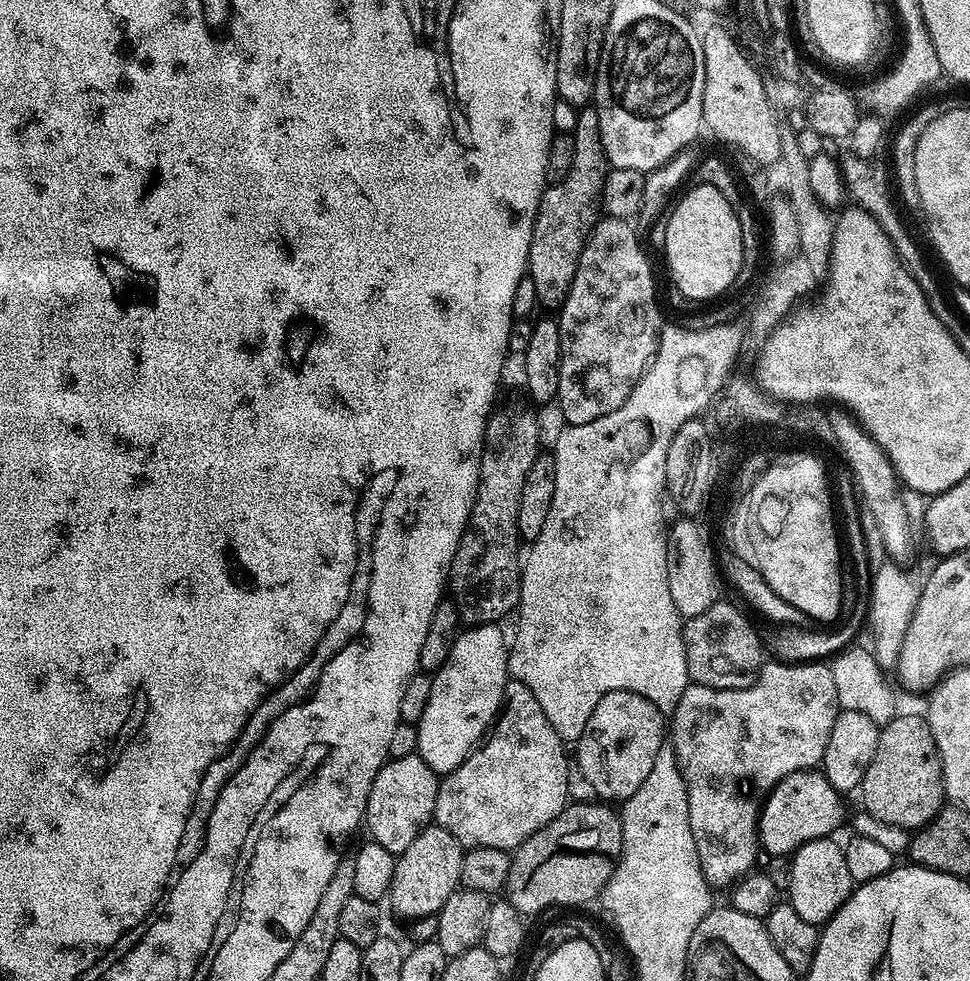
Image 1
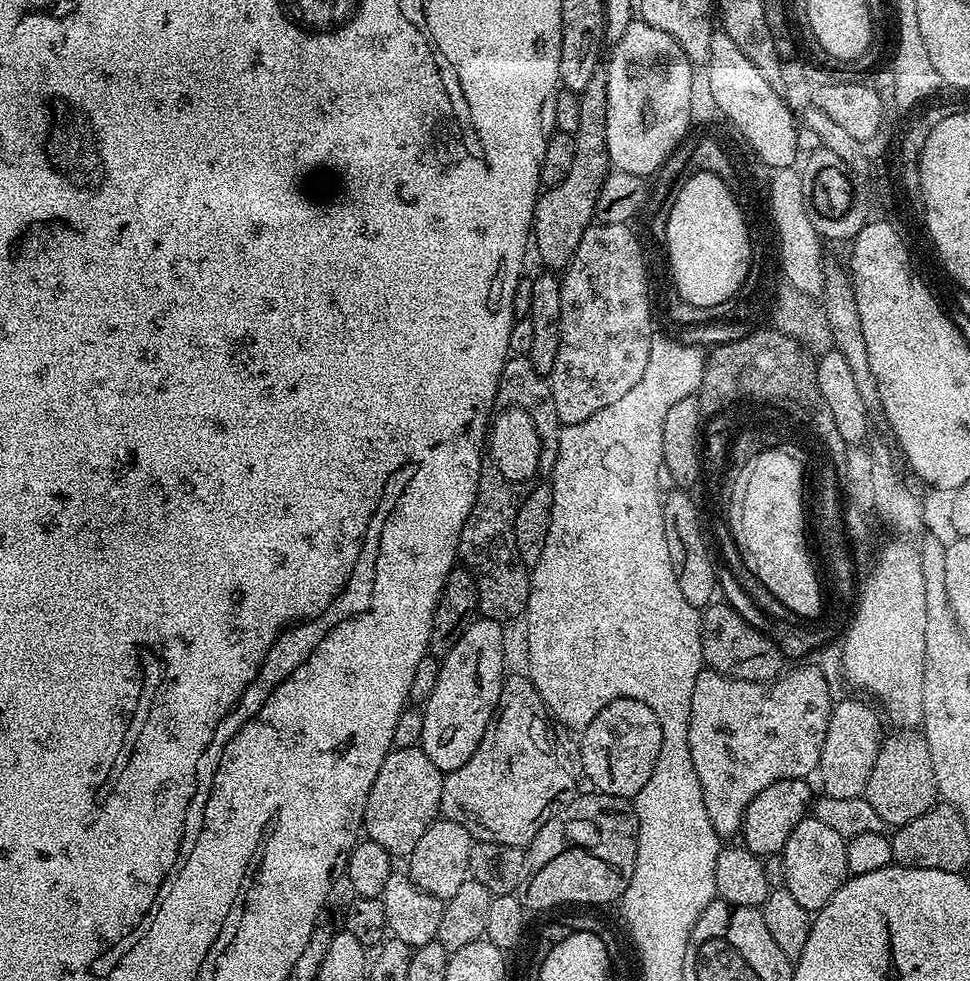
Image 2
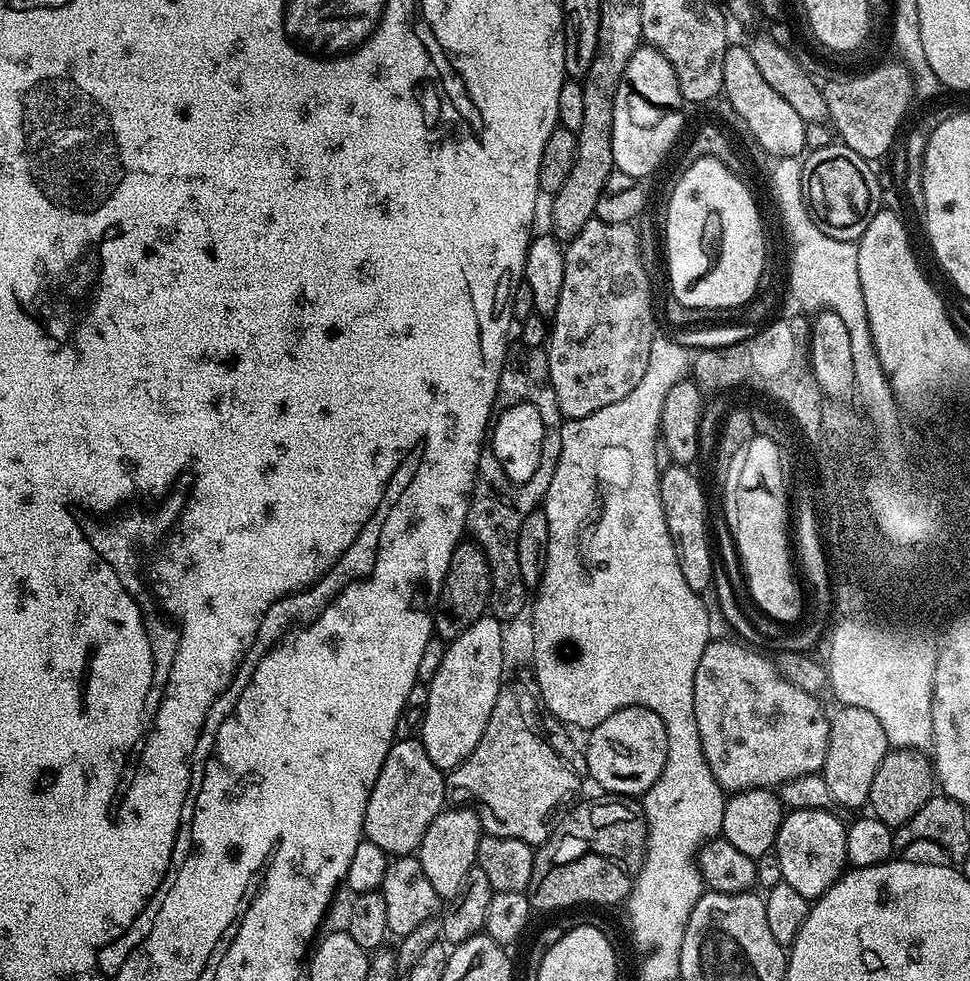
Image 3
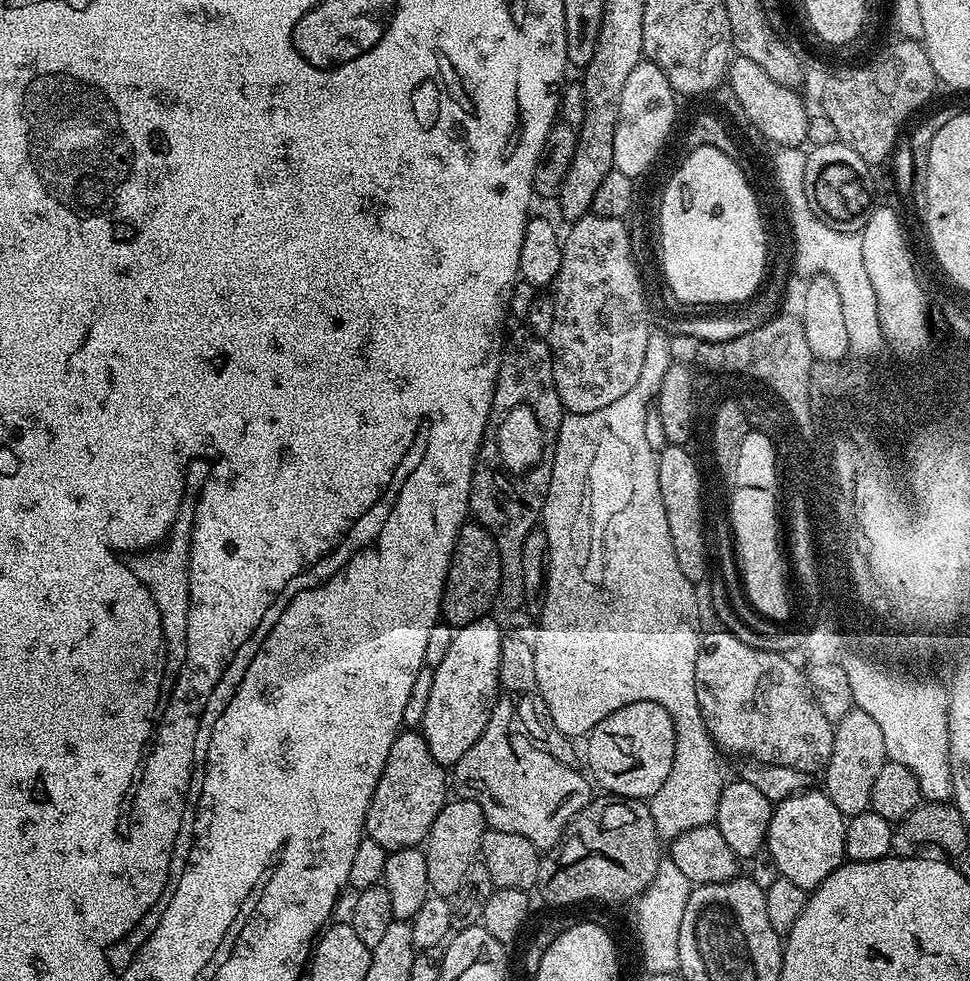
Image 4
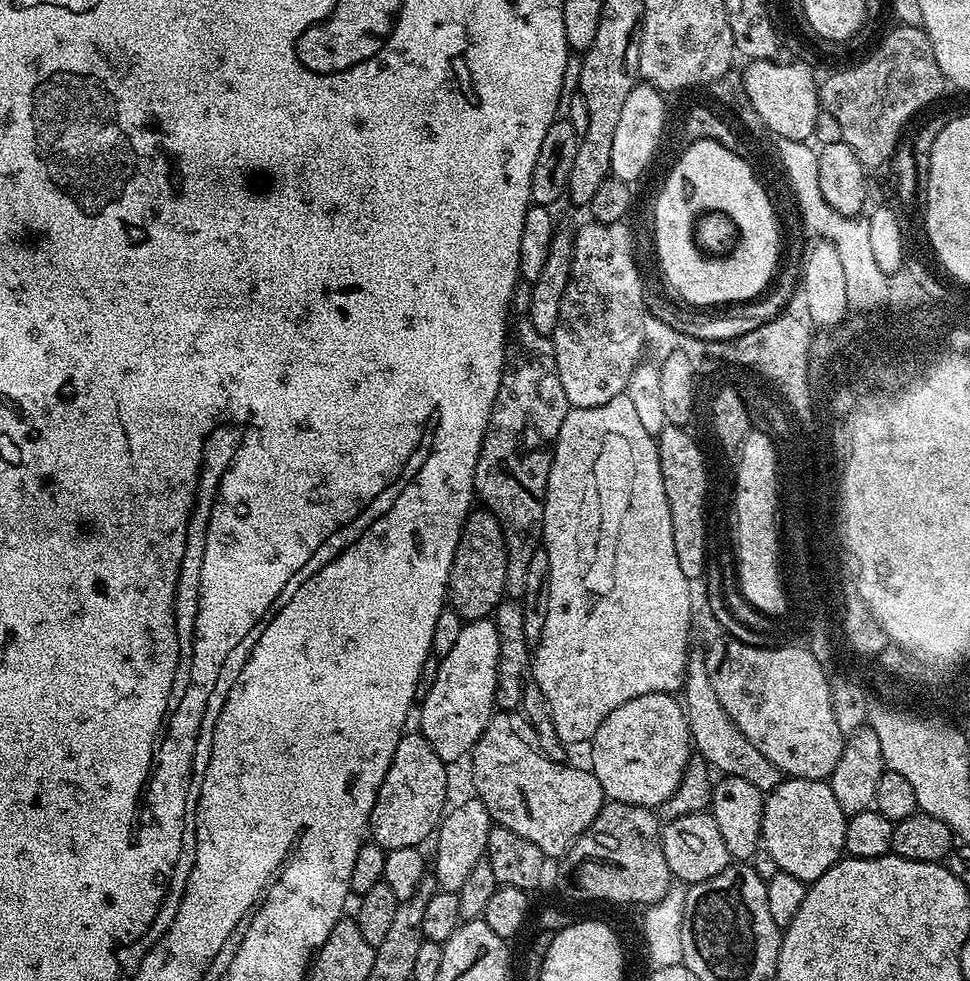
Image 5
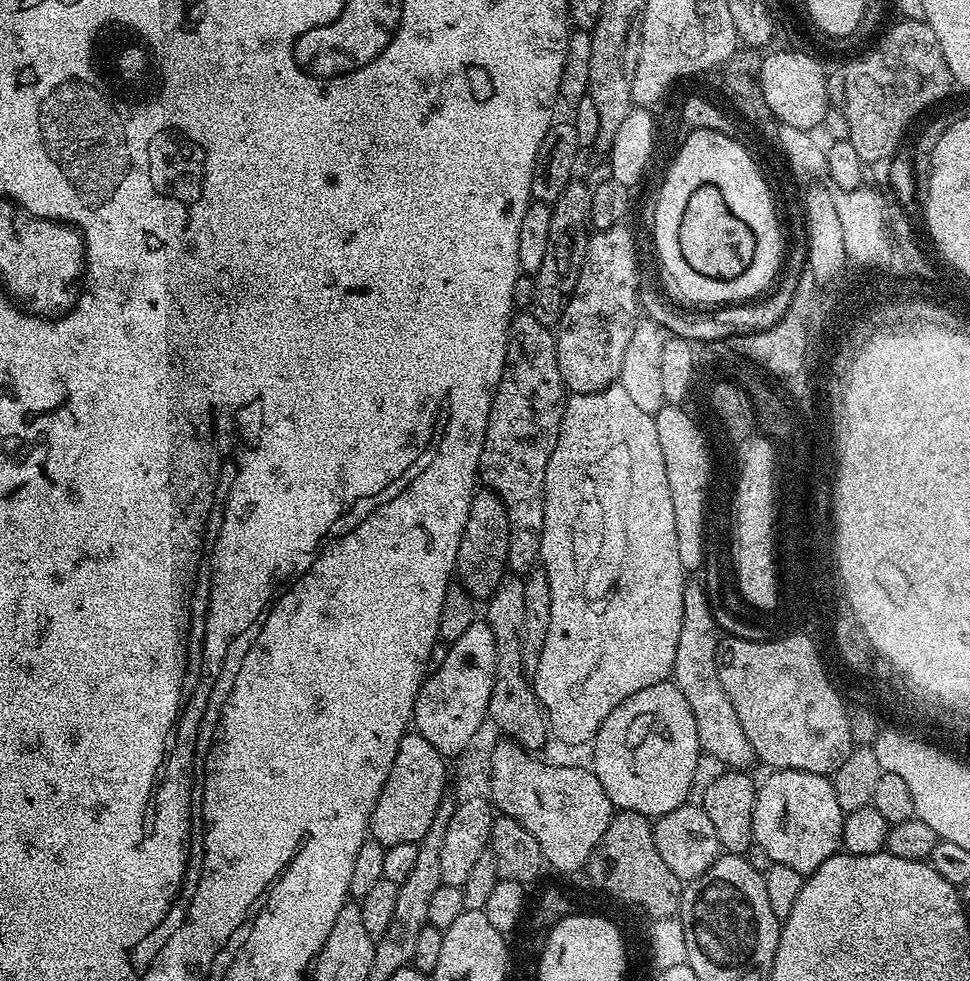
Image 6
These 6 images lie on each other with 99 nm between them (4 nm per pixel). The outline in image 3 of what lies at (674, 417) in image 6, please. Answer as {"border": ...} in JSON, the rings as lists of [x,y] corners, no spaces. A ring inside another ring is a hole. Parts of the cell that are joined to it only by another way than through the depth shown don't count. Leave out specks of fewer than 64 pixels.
{"border":[[[673,466],[660,474],[660,497],[662,498],[662,510],[666,514],[666,526],[670,530],[670,538],[674,542],[674,550],[678,558],[678,566],[682,570],[682,578],[686,578],[686,586],[690,590],[704,594],[712,584],[712,556],[714,560],[714,548],[710,543],[710,519],[708,520],[708,500],[704,497],[704,488],[700,485],[698,477],[692,473],[688,466]]]}

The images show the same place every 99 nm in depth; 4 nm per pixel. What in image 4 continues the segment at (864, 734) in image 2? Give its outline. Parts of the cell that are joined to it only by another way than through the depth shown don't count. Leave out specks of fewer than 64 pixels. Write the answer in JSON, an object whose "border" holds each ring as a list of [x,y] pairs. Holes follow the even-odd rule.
{"border":[[[853,708],[835,725],[833,736],[835,740],[831,758],[824,769],[826,775],[824,791],[834,802],[834,806],[838,807],[839,812],[846,818],[851,818],[869,809],[874,781],[882,766],[888,762],[883,733],[879,729],[878,722],[870,717],[870,714]]]}

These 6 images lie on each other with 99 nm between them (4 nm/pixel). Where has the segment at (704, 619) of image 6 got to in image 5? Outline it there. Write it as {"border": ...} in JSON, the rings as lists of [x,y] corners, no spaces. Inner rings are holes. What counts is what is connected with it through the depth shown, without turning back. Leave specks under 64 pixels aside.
{"border":[[[692,654],[688,657],[688,670],[685,673],[684,687],[682,689],[682,702],[685,706],[685,716],[689,720],[689,732],[692,735],[693,745],[701,759],[706,761],[715,771],[720,770],[724,776],[742,778],[758,786],[758,790],[765,794],[773,792],[782,783],[782,773],[774,762],[770,762],[754,746],[750,746],[748,739],[734,726],[714,686],[710,683],[710,676],[706,670],[703,655]]]}

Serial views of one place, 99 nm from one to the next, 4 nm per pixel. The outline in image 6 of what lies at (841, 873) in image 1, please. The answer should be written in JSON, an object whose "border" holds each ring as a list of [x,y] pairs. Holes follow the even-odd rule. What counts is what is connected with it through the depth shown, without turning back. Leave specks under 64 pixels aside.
{"border":[[[789,768],[772,770],[767,773],[764,784],[759,785],[754,806],[754,822],[752,823],[752,839],[766,854],[770,854],[772,863],[791,866],[793,870],[811,874],[826,862],[826,858],[837,855],[841,851],[842,830],[845,813],[838,806],[833,781],[826,776],[799,772]]]}

